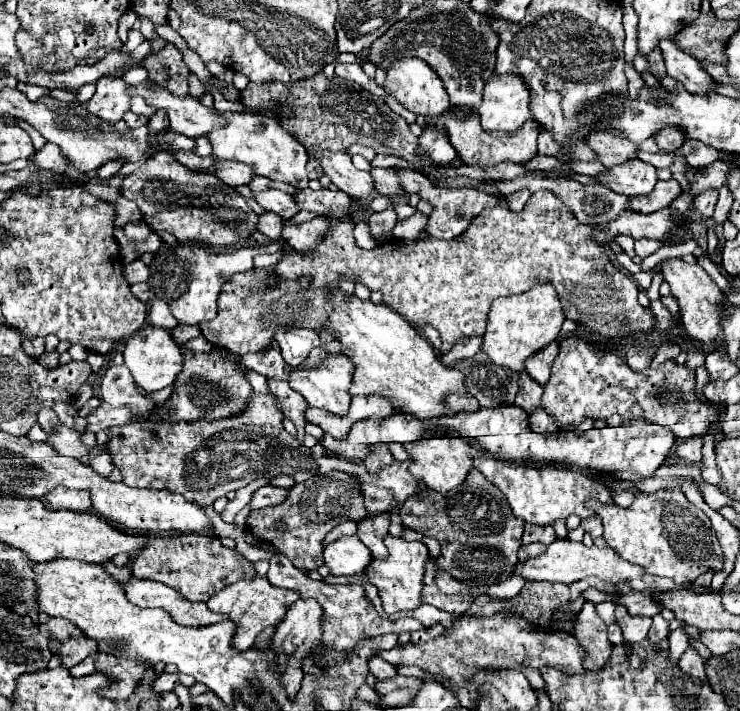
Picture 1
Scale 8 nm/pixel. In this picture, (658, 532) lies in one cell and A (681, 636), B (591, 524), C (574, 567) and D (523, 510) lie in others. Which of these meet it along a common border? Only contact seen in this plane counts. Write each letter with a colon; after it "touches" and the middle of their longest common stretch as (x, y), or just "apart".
A: apart
B: touches (602, 524)
C: touches (640, 566)
D: touches (599, 502)

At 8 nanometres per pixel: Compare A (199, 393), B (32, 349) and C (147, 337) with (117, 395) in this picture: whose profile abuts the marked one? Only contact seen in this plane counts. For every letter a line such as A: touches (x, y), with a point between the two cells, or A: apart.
A: touches (149, 411)
B: apart
C: touches (130, 373)

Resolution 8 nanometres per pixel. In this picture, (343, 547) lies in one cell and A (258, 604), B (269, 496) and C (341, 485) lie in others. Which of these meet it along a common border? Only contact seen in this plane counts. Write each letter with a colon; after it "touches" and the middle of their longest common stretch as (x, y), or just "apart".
A: apart
B: apart
C: touches (323, 555)

